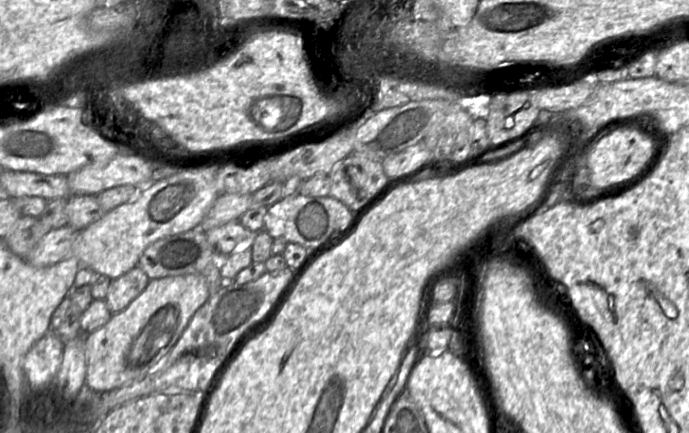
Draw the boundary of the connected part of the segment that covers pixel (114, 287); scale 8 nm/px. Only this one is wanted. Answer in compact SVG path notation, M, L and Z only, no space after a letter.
M138 266L111 280L104 298L111 314L125 309L145 289L149 280L148 276Z

